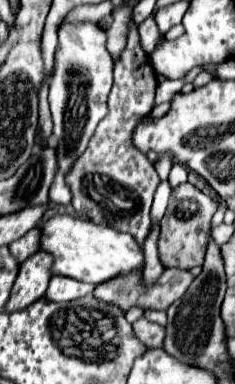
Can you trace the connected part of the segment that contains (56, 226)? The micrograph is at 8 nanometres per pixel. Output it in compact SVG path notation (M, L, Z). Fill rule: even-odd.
M56 215L42 223L42 249L54 255L54 275L72 277L92 285L100 285L120 275L130 275L132 271L144 269L144 249L132 235L70 215Z

